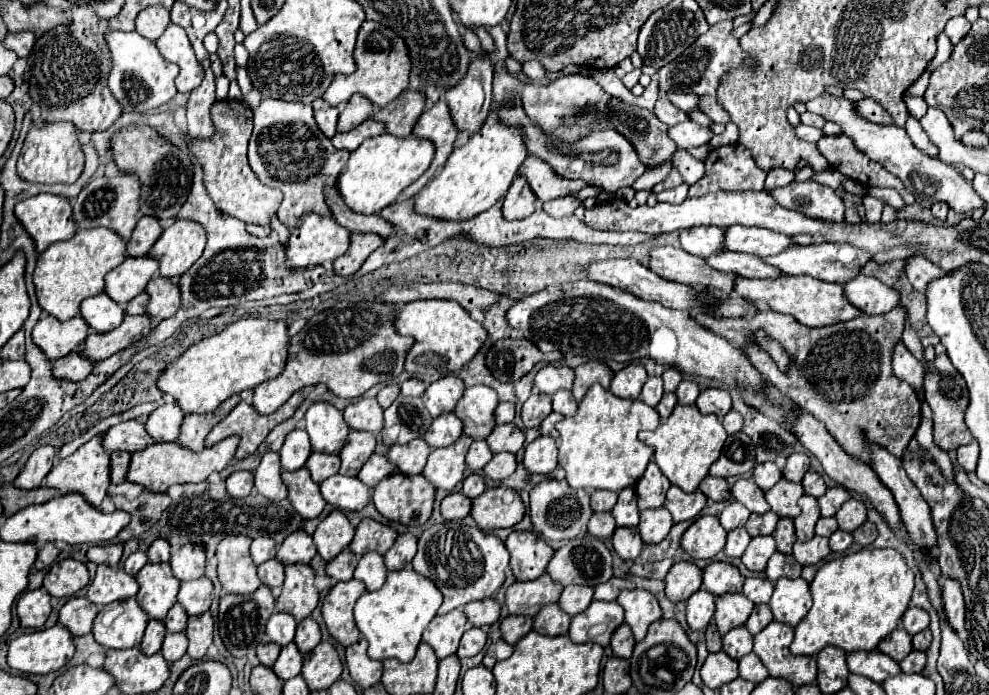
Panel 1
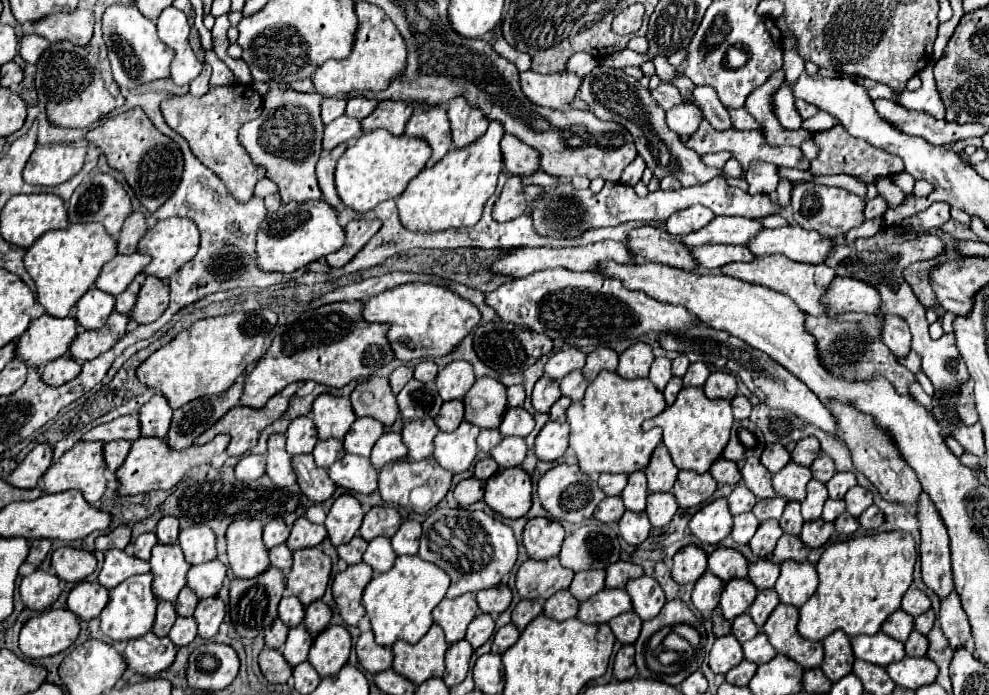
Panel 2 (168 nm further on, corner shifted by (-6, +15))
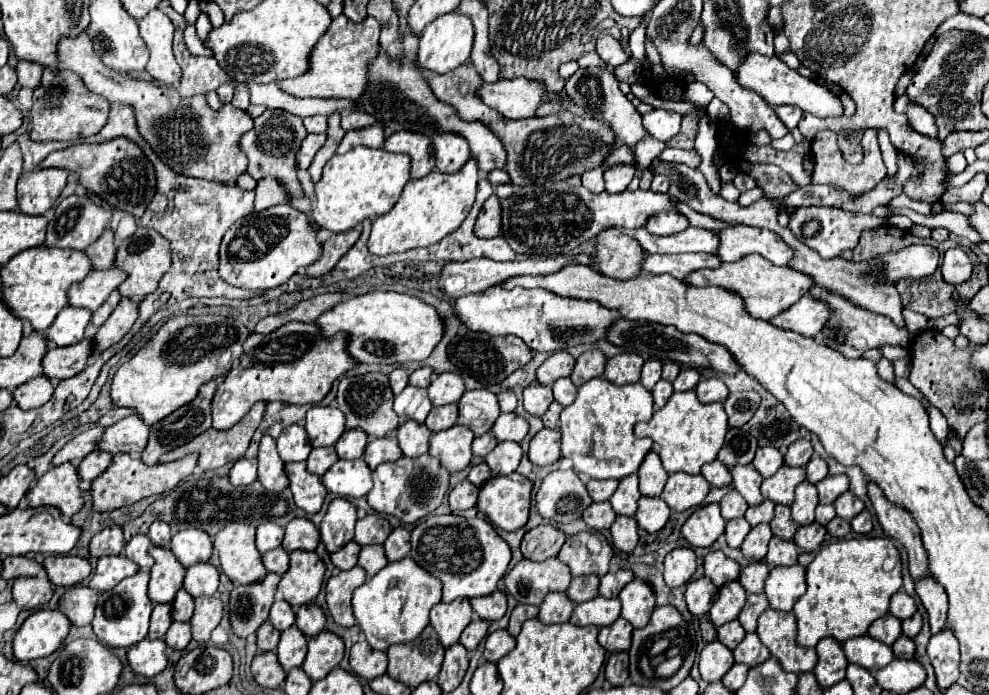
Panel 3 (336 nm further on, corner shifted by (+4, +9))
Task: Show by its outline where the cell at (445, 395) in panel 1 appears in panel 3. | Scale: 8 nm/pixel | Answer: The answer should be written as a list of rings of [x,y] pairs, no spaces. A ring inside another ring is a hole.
[[[443,372],[433,378],[429,390],[429,400],[433,406],[445,406],[445,404],[455,404],[465,392],[463,378],[453,372]]]

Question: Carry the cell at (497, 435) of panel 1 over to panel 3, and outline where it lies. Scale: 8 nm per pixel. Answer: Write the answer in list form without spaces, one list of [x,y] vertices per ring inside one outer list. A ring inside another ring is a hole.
[[[501,414],[497,422],[493,424],[491,432],[497,440],[511,440],[511,442],[521,442],[529,430],[529,424],[525,418],[517,414]]]

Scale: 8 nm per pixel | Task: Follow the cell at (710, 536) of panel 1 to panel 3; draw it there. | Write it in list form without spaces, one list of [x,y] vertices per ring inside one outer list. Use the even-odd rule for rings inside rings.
[[[707,504],[689,516],[681,528],[681,534],[691,546],[707,548],[723,534],[723,528],[725,520],[719,512],[719,504]]]

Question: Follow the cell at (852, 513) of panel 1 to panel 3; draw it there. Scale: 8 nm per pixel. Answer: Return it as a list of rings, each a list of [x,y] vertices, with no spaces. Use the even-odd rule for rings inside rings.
[[[845,492],[845,494],[841,494],[841,496],[835,500],[835,508],[837,508],[837,516],[841,516],[841,518],[845,518],[845,520],[851,520],[851,518],[855,518],[865,506],[863,506],[863,502],[861,502],[857,496],[853,496],[853,492]]]

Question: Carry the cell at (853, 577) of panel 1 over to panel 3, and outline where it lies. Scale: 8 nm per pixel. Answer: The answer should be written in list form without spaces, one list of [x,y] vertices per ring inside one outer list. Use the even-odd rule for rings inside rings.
[[[859,536],[851,540],[839,540],[835,544],[821,546],[815,560],[807,566],[807,592],[797,600],[793,614],[797,618],[797,644],[813,648],[821,638],[831,636],[845,642],[855,636],[867,634],[867,628],[887,614],[891,594],[903,586],[903,562],[897,546],[891,538]]]

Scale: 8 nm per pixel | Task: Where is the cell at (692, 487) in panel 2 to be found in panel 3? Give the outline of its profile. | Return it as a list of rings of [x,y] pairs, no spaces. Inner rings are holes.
[[[675,472],[665,484],[663,500],[669,504],[671,510],[683,512],[687,508],[699,506],[705,500],[709,488],[709,482],[701,474],[691,476],[685,472]]]

